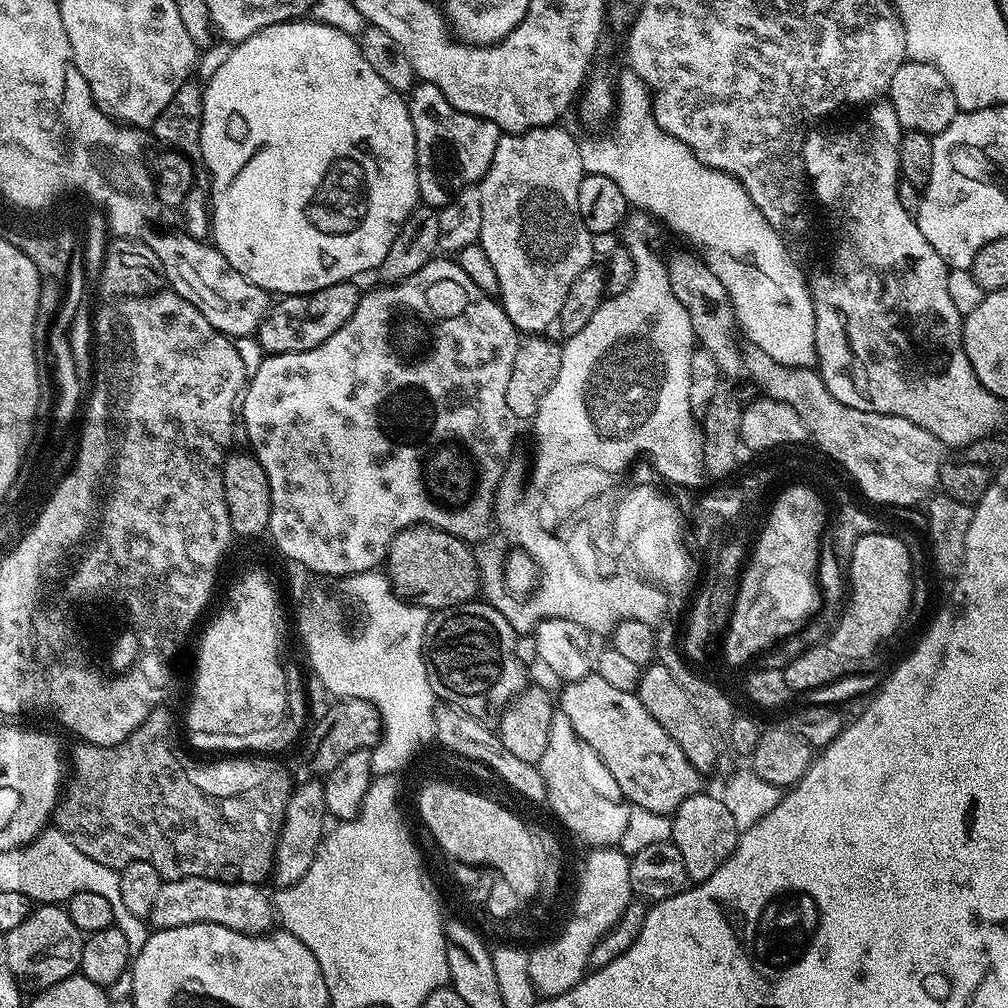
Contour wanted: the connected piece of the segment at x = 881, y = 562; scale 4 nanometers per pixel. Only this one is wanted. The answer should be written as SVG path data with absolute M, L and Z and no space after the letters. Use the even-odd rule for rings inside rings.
M891 531L866 534L865 537L858 538L853 548L851 562L850 594L852 590L852 601L847 601L842 615L836 623L836 626L828 636L826 644L834 650L835 654L840 654L848 659L865 659L873 655L883 640L888 640L896 631L901 631L905 617L909 615L909 608L912 605L914 563L911 560L911 554L908 548L901 540L899 535L891 536Z

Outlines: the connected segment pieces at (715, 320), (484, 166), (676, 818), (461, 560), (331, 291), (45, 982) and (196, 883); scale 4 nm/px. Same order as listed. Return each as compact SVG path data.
M691 251L676 252L672 257L669 255L666 263L670 290L674 290L674 298L682 302L686 314L690 314L690 326L695 343L714 354L714 362L718 362L725 377L741 375L742 352L739 347L736 349L738 325L734 306L730 302L730 296L726 294L726 286L722 286L722 282L718 282L718 277L714 275L714 270L710 270L710 266L706 266L704 261Z
M417 83L407 97L408 113L414 122L416 139L416 173L420 199L427 207L441 209L464 188L479 185L480 179L490 170L494 146L502 135L494 122L454 110L438 90L438 86Z
M701 790L696 795L686 798L682 806L678 806L672 819L671 843L678 846L678 854L682 854L682 862L686 865L689 881L708 880L714 870L718 870L726 862L726 858L736 848L738 831L730 813L723 805L721 797L707 796L707 791Z
M415 524L413 528L402 530L390 542L386 561L386 575L393 588L401 597L410 598L411 603L429 610L453 608L456 604L467 604L477 599L480 587L480 569L477 557L472 557L473 549L454 534L446 534L428 524Z
M343 280L317 292L277 299L260 324L258 341L263 351L268 354L301 352L326 342L330 334L342 330L342 326L350 322L350 314L354 314L362 295L361 289L356 289L356 286L353 281Z
M55 904L33 907L26 922L22 922L22 926L14 926L14 930L10 930L3 940L4 956L8 959L7 971L21 985L33 984L33 989L43 990L62 982L67 976L77 975L84 936L74 922L70 922L63 907Z
M206 878L164 880L147 919L156 930L191 924L217 924L247 936L262 936L274 928L274 904L264 890L254 884L227 884Z

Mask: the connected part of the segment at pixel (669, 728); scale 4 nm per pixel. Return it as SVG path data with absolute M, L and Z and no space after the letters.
M659 662L647 665L640 673L640 681L635 694L642 702L642 706L646 706L646 710L650 710L650 718L654 718L658 722L658 726L662 726L662 730L666 730L666 734L670 734L670 738L674 738L674 742L678 742L678 746L682 746L686 758L690 760L690 766L694 766L701 774L711 773L715 766L715 752L714 745L710 742L709 731L706 724L702 722L702 718L698 716L698 711L694 710L689 696L678 686L677 679L666 670L666 667Z

